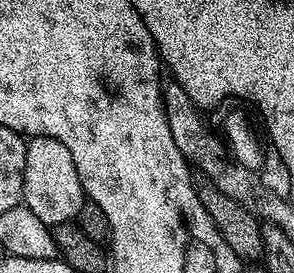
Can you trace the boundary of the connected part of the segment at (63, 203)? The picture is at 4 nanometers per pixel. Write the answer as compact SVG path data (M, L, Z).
M33 136L27 141L23 174L23 203L48 227L71 223L86 203L84 187L70 150L49 136Z

